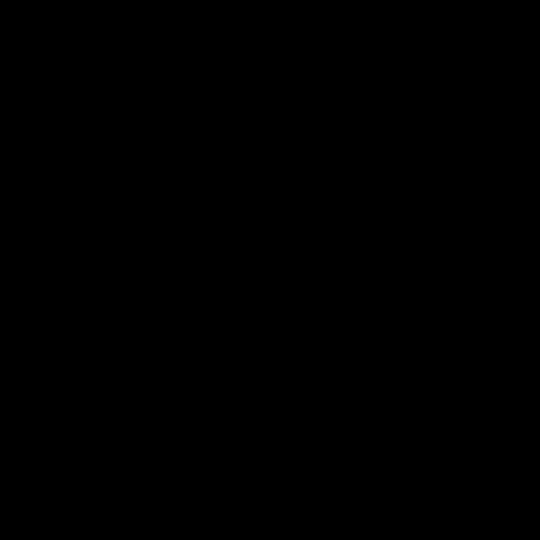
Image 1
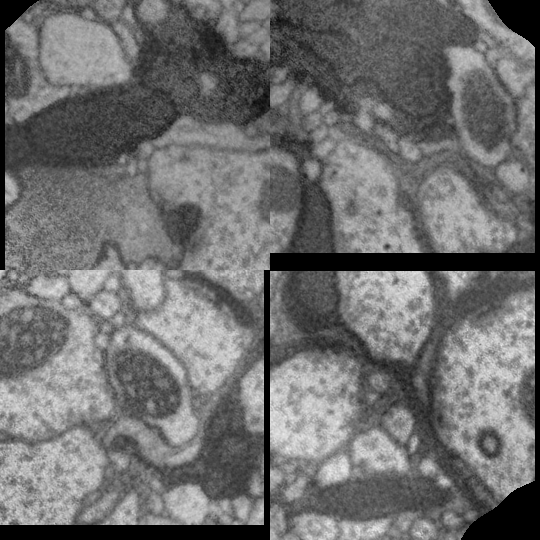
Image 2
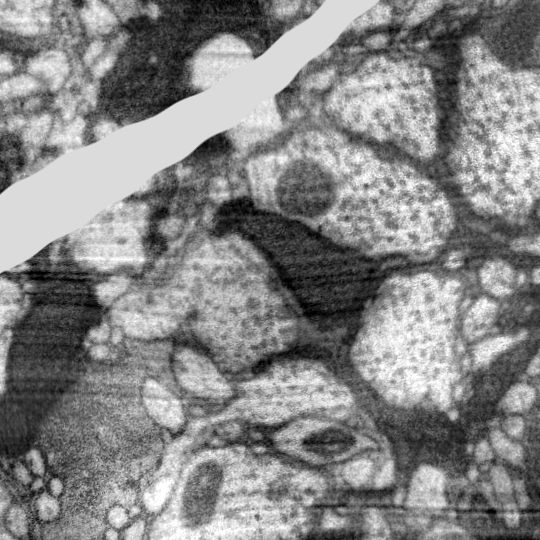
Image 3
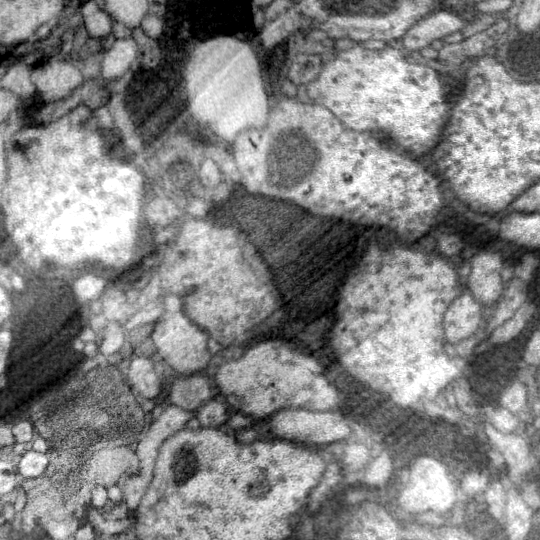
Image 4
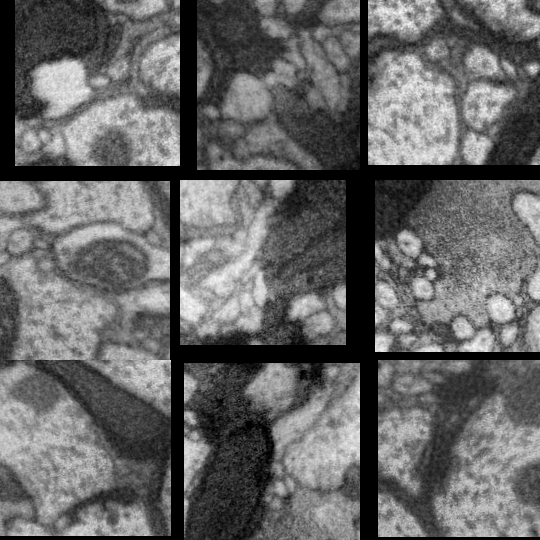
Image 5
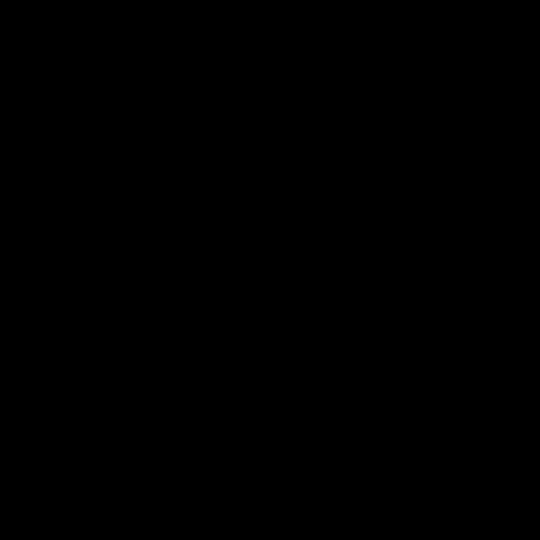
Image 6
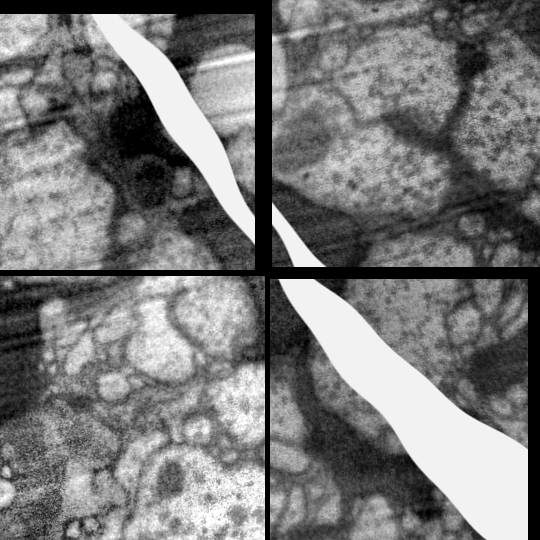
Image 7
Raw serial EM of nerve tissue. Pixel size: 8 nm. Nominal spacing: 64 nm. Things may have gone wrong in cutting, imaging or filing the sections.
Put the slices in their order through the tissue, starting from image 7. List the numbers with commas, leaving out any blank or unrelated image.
7, 4, 3, 5, 2

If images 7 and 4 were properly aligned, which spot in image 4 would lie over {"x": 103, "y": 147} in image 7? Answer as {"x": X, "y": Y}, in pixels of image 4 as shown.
{"x": 128, "y": 123}

